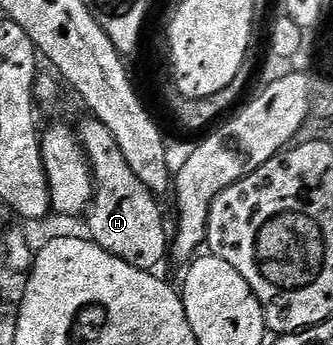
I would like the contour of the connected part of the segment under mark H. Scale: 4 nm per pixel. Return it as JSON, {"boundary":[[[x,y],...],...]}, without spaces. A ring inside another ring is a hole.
{"boundary":[[[87,116],[77,126],[77,137],[87,155],[93,175],[93,201],[86,215],[89,237],[102,250],[133,264],[138,270],[154,271],[169,254],[169,230],[163,227],[163,214],[159,211],[159,202],[147,185],[129,168],[113,132],[105,128],[98,118]]]}

